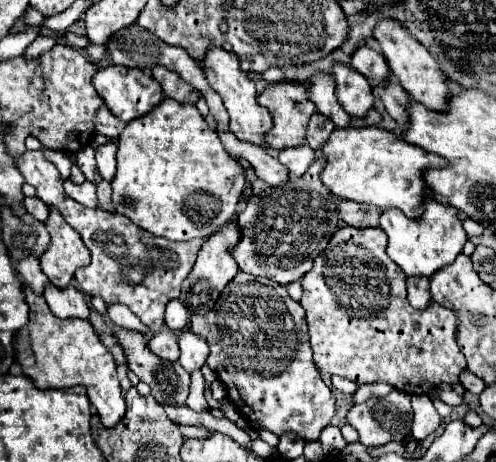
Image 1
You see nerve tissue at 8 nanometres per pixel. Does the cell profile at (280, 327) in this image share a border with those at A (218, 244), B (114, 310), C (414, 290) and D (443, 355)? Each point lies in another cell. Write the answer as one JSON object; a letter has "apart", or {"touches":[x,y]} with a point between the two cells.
{"A":{"touches":[218,297]},"B":"apart","C":"apart","D":{"touches":[309,338]}}

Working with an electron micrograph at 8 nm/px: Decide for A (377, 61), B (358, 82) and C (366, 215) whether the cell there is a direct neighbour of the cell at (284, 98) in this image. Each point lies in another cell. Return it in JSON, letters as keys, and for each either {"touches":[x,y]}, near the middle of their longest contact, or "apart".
{"A":"apart","B":"apart","C":"apart"}

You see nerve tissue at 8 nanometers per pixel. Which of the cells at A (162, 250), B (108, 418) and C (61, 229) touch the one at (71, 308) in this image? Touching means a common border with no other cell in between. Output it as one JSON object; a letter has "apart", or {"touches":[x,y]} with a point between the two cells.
{"A":{"touches":[80,290]},"B":{"touches":[56,315]},"C":{"touches":[59,287]}}

